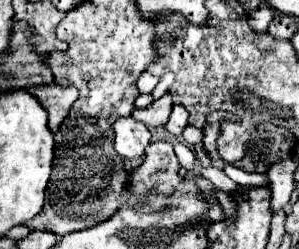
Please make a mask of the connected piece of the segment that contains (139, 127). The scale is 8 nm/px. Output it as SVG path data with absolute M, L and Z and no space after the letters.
M128 116L128 118L118 118L112 124L112 128L116 132L114 148L122 158L134 160L134 158L144 156L144 150L150 144L152 134L142 122Z

